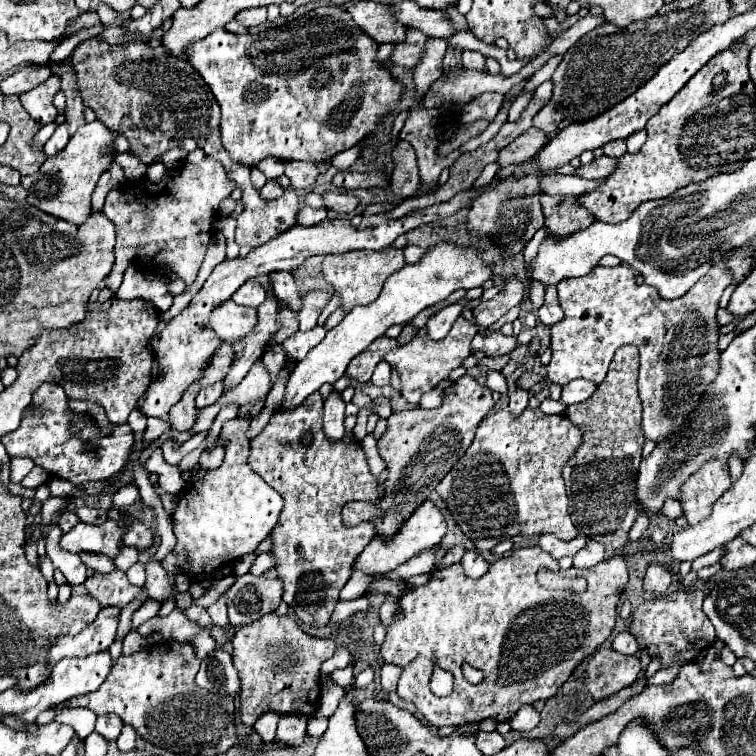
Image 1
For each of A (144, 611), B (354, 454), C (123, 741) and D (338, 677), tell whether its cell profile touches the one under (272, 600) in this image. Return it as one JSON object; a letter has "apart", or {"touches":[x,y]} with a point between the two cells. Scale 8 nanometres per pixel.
{"A":"apart","B":{"touches":[282,585]},"C":"apart","D":"apart"}

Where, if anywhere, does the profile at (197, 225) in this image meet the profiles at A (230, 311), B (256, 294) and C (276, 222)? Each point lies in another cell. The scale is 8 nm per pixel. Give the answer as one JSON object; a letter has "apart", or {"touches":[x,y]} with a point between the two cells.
{"A":"apart","B":"apart","C":{"touches":[224,168]}}

